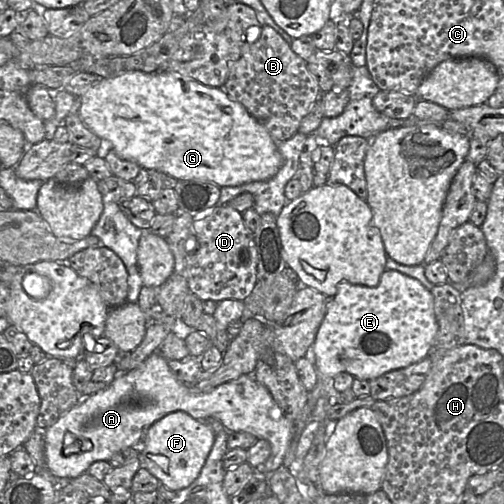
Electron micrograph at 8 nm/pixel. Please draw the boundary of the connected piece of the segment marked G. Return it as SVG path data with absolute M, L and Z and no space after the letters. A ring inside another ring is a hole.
M167 70L151 73L129 71L111 78L100 78L80 97L77 113L83 123L101 140L106 140L108 142L108 147L113 149L119 157L134 161L142 168L157 170L164 174L171 175L177 180L206 180L215 183L221 188L239 186L250 182L269 180L278 173L283 164L283 157L278 150L277 142L272 138L265 126L252 116L242 104L232 100L221 87L204 85L177 72Z

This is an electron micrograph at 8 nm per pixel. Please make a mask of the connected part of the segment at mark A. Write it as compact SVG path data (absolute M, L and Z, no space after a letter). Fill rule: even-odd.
M158 351L154 352L137 368L117 377L106 388L83 397L75 406L65 412L45 431L45 460L49 472L57 479L73 479L87 472L95 461L109 461L118 451L128 447L140 447L150 426L165 415L183 411L195 419L215 417L228 430L246 431L258 439L266 439L271 444L271 453L267 460L254 470L270 472L278 469L294 437L294 424L283 414L269 390L247 374L225 382L209 392L191 391L187 384L180 382L168 367L166 360Z

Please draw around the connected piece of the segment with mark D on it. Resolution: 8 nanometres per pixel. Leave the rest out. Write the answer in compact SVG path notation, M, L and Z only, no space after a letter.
M217 204L194 218L193 229L199 247L187 254L184 270L190 292L202 301L247 298L257 282L258 251L242 213L228 204Z

